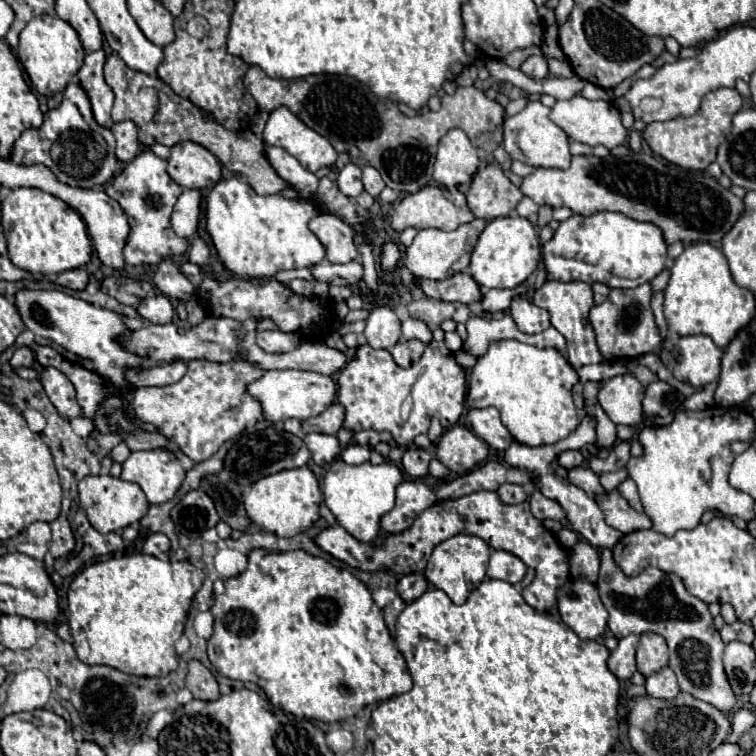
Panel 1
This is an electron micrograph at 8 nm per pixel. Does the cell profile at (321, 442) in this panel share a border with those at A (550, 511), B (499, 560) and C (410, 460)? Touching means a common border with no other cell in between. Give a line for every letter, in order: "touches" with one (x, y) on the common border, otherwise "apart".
A: apart
B: apart
C: apart

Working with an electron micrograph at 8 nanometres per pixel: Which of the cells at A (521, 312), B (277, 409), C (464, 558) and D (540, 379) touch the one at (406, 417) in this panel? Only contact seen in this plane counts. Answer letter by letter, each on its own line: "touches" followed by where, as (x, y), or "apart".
A: apart
B: touches (336, 391)
C: apart
D: touches (466, 389)

